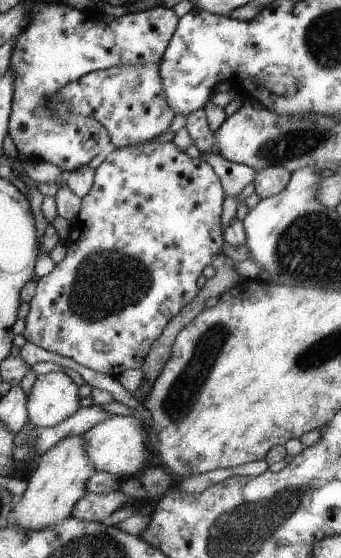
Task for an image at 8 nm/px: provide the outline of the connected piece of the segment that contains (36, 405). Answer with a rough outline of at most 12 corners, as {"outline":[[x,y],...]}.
{"outline":[[62,372],[36,375],[27,419],[50,428],[79,409],[78,386]]}

